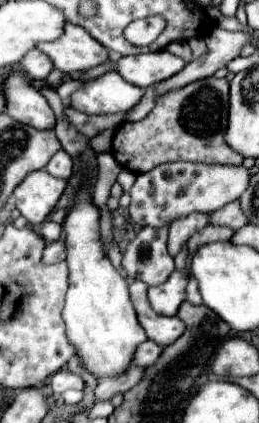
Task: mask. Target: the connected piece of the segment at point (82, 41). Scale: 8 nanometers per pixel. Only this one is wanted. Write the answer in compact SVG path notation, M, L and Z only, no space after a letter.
M67 23L67 29L59 41L39 43L37 49L47 53L53 63L63 63L55 65L55 69L63 73L83 73L109 61L109 51L83 27L73 23Z

